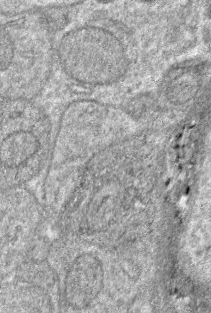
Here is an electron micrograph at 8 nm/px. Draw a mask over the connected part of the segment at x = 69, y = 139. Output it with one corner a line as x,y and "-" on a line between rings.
95,101
72,102
63,112
52,160
44,182
44,217
51,212
63,179
73,170
83,170
104,149
150,129
151,119
137,119
125,108
107,106

